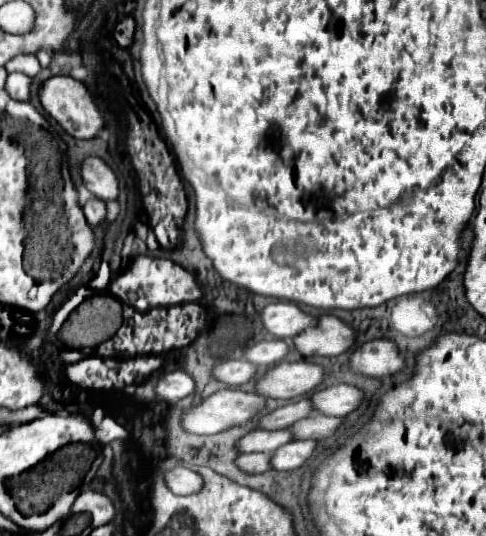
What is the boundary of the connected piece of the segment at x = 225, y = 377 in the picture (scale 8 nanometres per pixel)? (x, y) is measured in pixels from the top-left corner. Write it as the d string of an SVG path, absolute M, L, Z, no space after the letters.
M224 361L214 369L214 377L228 385L244 385L258 377L258 367L250 361Z

